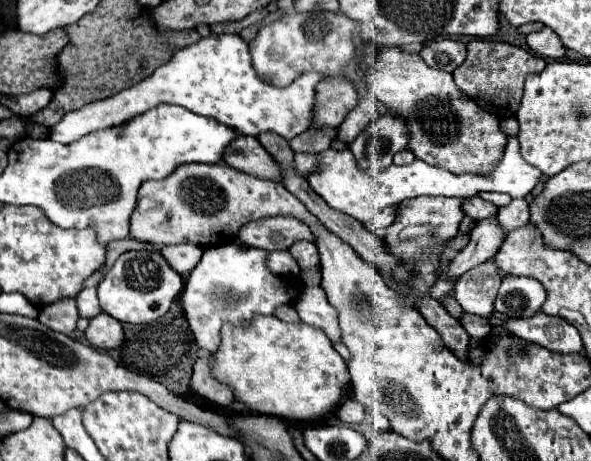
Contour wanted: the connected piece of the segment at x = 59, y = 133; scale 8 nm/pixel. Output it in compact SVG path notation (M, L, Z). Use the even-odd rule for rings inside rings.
M211 35L207 39L201 39L199 43L193 43L185 49L175 51L175 57L159 67L151 77L147 77L145 81L141 81L139 85L133 85L131 89L123 89L121 93L117 93L115 97L103 99L103 101L95 101L91 105L85 105L79 111L71 111L63 117L63 121L59 121L59 125L55 125L51 129L51 139L59 141L59 143L73 143L79 137L99 131L99 129L107 129L113 125L123 125L125 121L157 107L159 103L171 103L171 105L181 105L197 115L205 115L211 117L215 121L219 121L225 127L231 127L235 131L239 131L241 135L259 135L265 131L273 131L277 135L299 135L303 133L303 129L309 129L313 123L313 105L315 105L315 87L317 83L323 79L321 73L303 73L299 75L289 87L275 87L269 85L265 81L261 81L251 65L251 55L249 55L249 45L239 37L239 35Z

